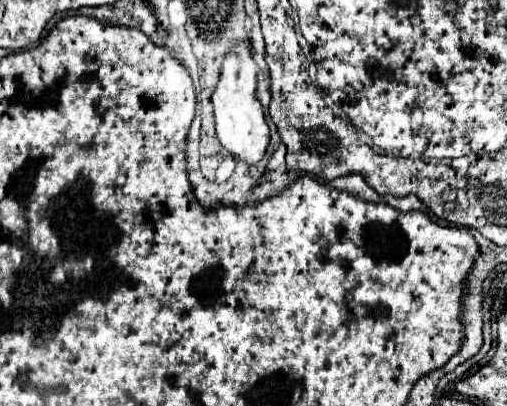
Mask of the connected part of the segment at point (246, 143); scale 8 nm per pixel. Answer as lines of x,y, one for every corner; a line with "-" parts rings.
237,45
231,49
223,61
221,79
213,93
213,107
215,107
215,125
217,137
221,145
239,161
247,165
257,165
269,147
269,127
265,123
263,105
257,99
257,65
253,61
253,53
247,45

